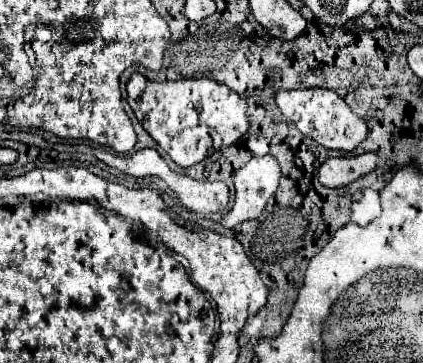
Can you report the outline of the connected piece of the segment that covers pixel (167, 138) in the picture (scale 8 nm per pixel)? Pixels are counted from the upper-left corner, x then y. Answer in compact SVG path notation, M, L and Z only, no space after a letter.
M136 72L130 76L126 92L128 104L144 130L180 168L202 162L216 150L210 136L212 130L222 136L220 148L228 148L250 128L246 98L216 80L180 78L174 82L154 82Z

